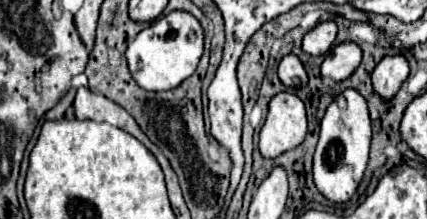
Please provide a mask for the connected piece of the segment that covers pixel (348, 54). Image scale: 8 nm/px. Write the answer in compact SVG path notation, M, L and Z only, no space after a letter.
M342 42L334 46L322 62L322 78L332 82L346 80L360 64L362 48L356 42Z

